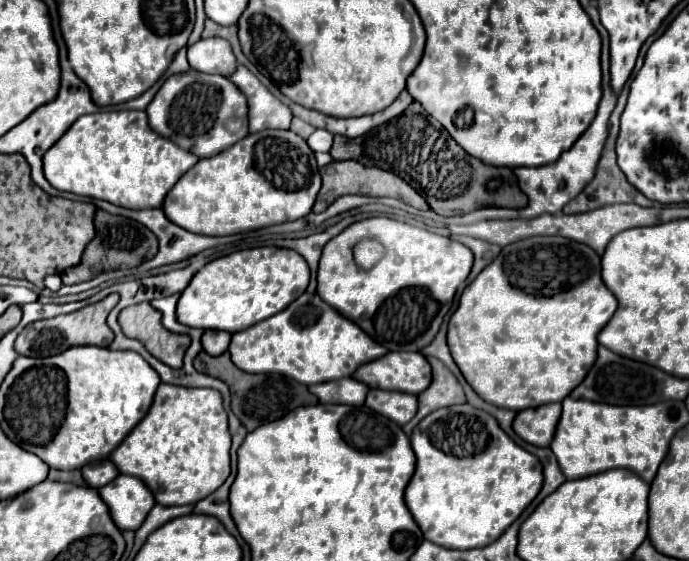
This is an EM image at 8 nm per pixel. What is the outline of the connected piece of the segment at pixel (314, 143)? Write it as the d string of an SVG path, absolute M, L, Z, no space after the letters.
M315 130L309 138L307 138L309 148L313 148L313 152L329 152L333 146L333 134L327 130Z

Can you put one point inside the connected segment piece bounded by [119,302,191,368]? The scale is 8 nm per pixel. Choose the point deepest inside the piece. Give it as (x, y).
(143, 322)

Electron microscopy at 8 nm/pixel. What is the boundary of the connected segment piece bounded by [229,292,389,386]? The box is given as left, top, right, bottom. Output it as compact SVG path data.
M301 294L279 314L235 332L229 344L233 364L251 374L281 374L301 384L319 384L351 376L361 364L385 356L389 350L369 338L357 324L325 304L317 294Z

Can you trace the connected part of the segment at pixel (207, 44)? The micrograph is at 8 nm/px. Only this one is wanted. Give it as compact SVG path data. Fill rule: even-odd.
M201 38L187 48L187 60L193 70L207 74L229 76L237 68L231 44L223 38Z

